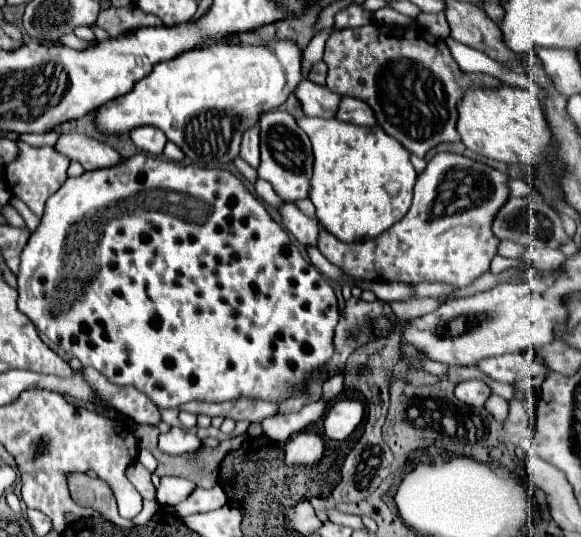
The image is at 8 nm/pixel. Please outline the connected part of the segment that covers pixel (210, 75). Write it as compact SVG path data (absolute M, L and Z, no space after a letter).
M271 40L265 46L213 44L189 50L169 62L159 62L135 88L97 110L101 132L129 132L137 126L157 126L183 154L205 168L219 168L239 156L243 132L259 126L265 112L281 106L303 80L303 52L293 40Z

